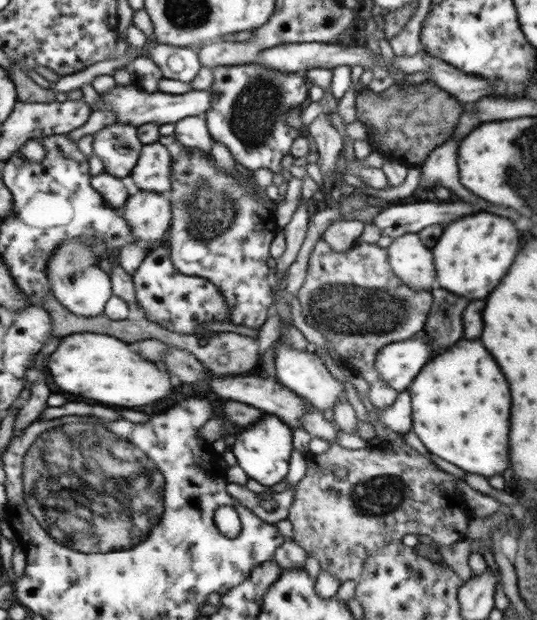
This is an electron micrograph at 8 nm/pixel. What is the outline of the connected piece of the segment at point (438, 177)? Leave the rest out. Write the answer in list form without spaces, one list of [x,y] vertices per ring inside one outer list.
[[[451,139],[429,153],[429,158],[421,166],[420,185],[430,189],[434,183],[442,183],[450,191],[458,193],[458,197],[462,201],[478,205],[482,211],[488,211],[490,209],[488,201],[480,199],[474,193],[470,193],[468,189],[464,189],[460,179],[456,177],[456,147],[459,143],[460,141]]]

